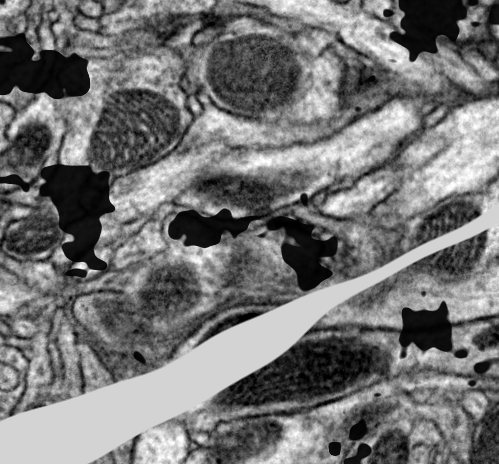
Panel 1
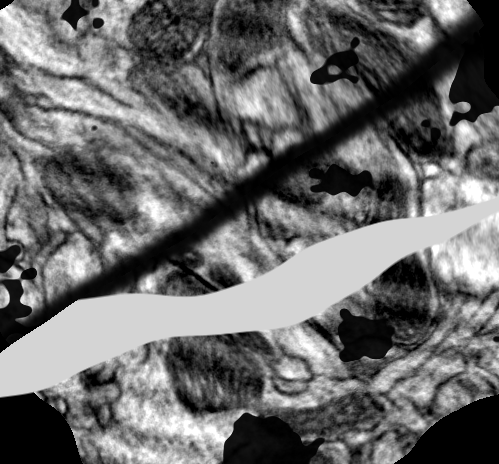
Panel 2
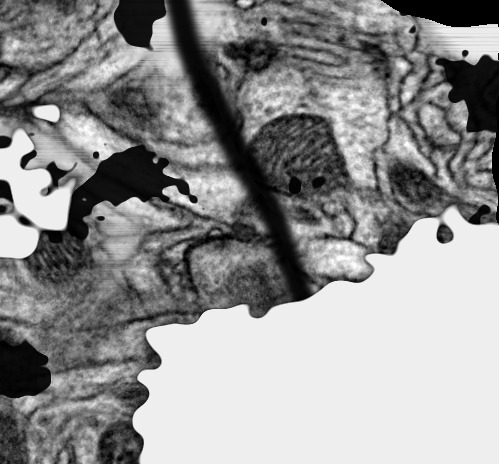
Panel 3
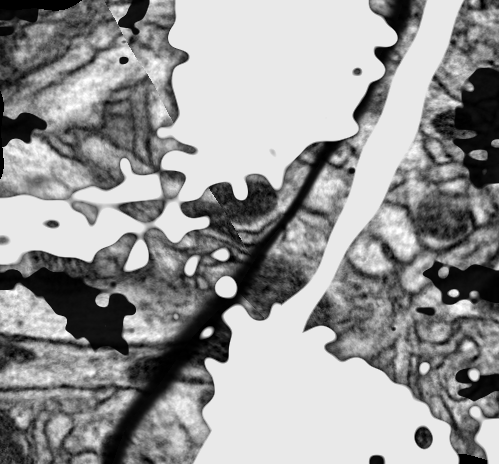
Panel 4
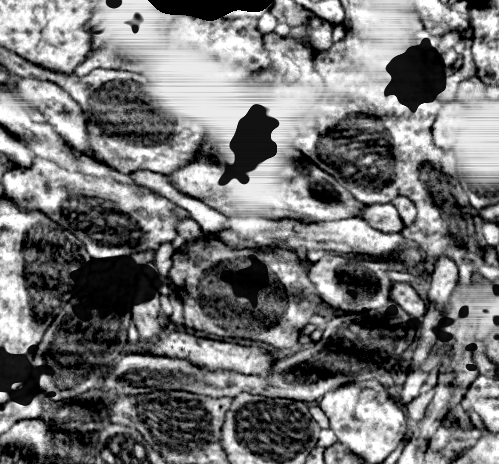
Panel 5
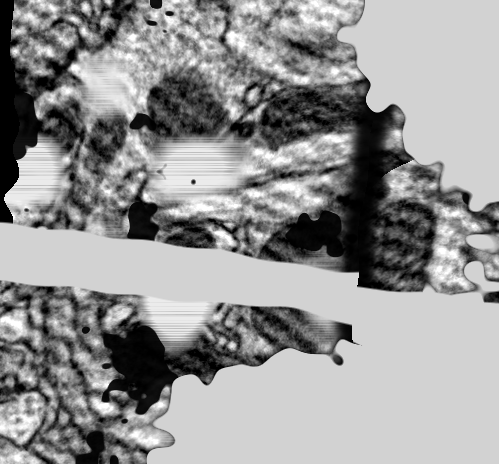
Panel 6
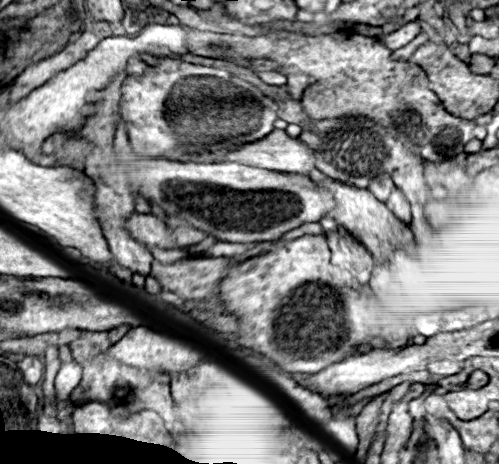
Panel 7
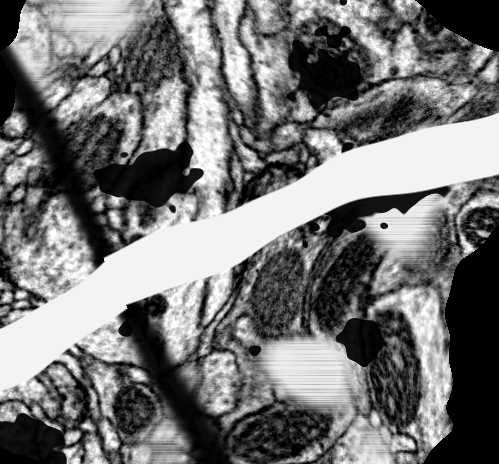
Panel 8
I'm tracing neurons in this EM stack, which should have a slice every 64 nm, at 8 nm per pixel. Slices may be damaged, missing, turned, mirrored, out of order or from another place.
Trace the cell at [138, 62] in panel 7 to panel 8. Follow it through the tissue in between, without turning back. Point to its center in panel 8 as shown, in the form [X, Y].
[86, 95]

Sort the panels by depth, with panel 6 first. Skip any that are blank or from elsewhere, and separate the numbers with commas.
6, 5, 2, 8, 3, 1, 4, 7

